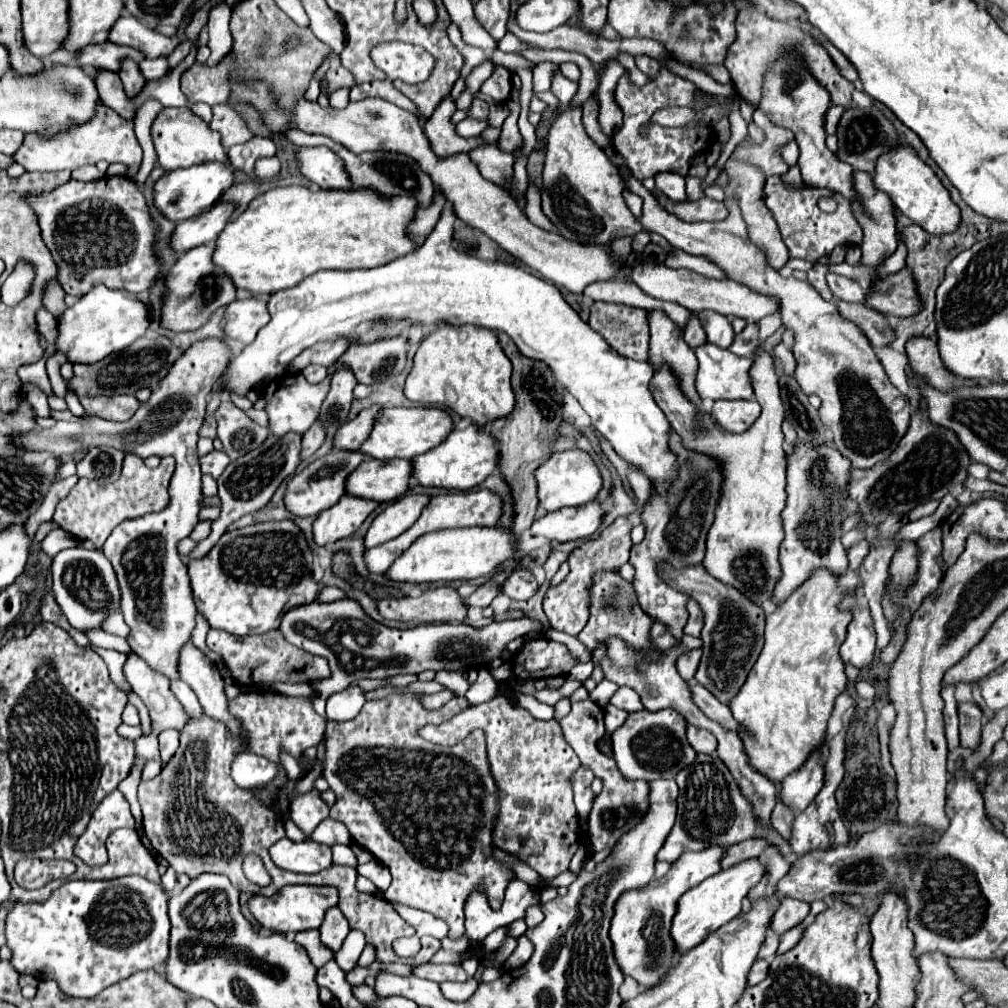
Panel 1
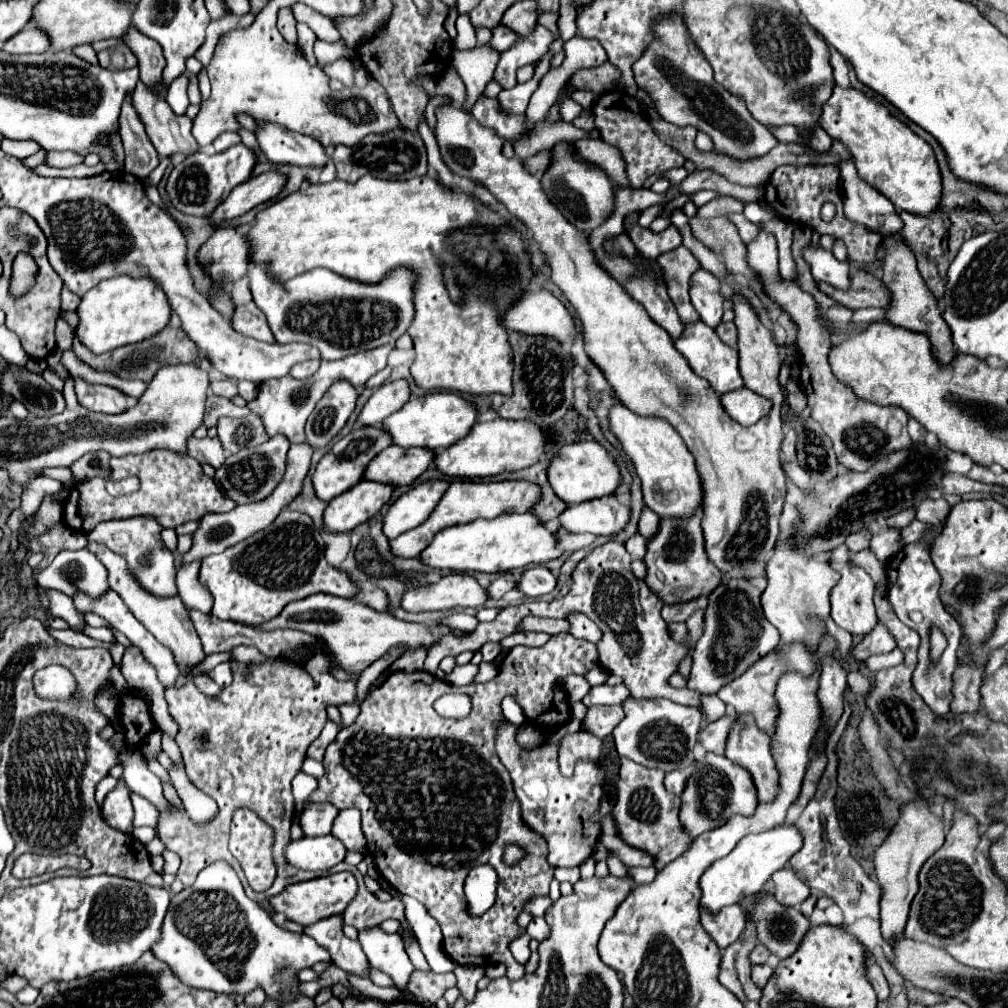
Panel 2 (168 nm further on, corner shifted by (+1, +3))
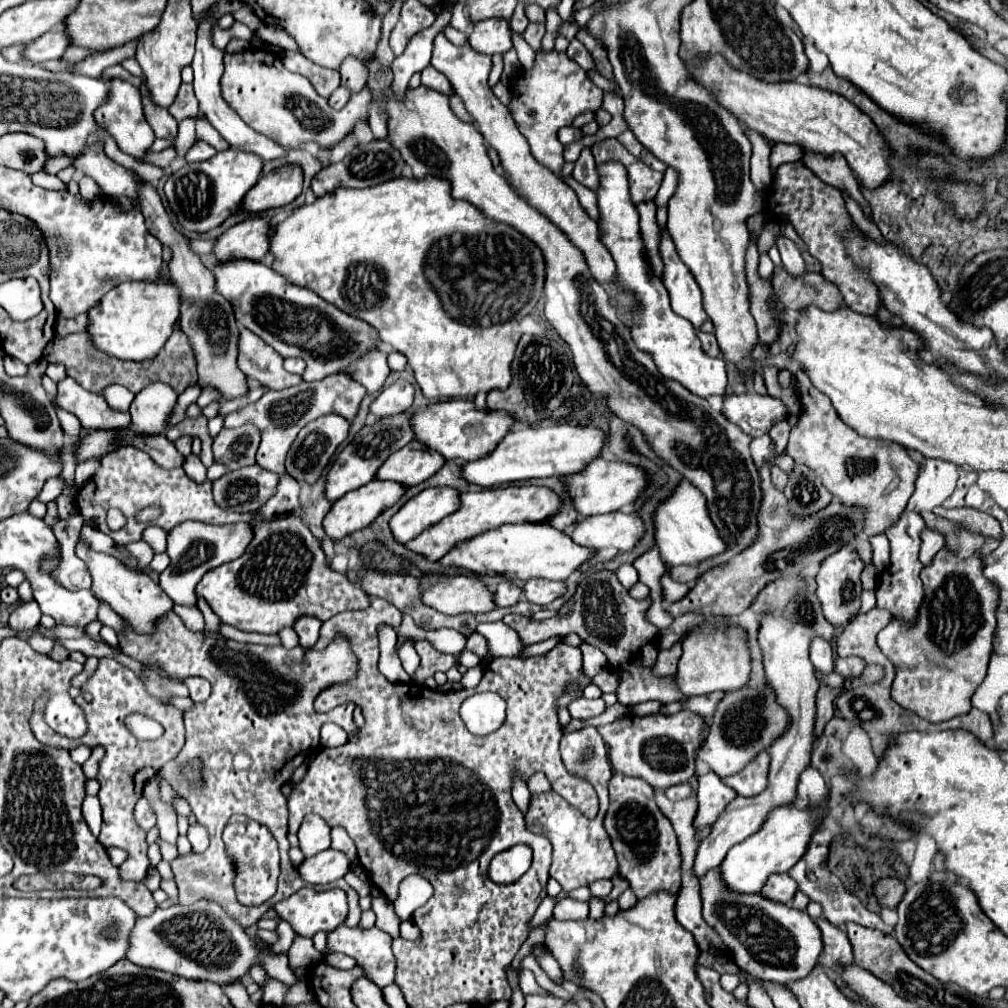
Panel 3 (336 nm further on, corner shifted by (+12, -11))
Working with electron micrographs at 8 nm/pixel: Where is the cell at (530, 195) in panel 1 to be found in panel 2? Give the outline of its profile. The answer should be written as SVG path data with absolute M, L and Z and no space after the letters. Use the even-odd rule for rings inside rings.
M475 46L473 50L453 50L453 60L463 84L465 84L465 102L463 110L471 110L477 98L483 94L485 84L493 78L493 70L499 62L501 52L491 46Z

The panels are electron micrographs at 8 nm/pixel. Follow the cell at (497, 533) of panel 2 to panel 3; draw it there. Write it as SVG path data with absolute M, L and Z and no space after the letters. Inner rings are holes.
M506 524L490 534L480 534L470 542L454 546L442 564L462 566L474 574L502 574L508 580L530 580L530 578L546 578L546 580L566 580L572 572L576 572L582 564L596 556L594 548L586 548L576 544L566 532L544 524Z

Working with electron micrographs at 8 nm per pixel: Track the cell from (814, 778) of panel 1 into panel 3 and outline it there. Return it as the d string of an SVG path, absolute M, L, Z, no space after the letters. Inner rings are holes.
M814 636L812 644L810 644L810 662L820 672L826 672L826 674L832 672L832 666L834 666L832 644L820 636Z

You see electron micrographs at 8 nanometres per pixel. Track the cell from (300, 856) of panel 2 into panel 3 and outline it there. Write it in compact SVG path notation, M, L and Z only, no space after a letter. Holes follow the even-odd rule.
M324 850L312 858L306 858L304 864L298 868L300 876L308 884L330 884L350 870L350 860L338 850Z

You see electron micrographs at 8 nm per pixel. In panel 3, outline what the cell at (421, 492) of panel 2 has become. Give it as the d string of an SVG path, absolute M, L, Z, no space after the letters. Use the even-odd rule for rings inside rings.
M448 486L426 488L408 500L390 520L390 528L398 542L410 542L426 528L454 514L460 504L460 492Z

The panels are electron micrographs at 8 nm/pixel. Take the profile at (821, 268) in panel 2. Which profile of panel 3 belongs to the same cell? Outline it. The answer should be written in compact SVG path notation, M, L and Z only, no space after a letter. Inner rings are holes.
M776 238L776 248L782 256L782 264L784 264L784 270L788 270L790 274L804 274L806 272L806 266L804 266L804 260L796 248L796 244L788 238Z

